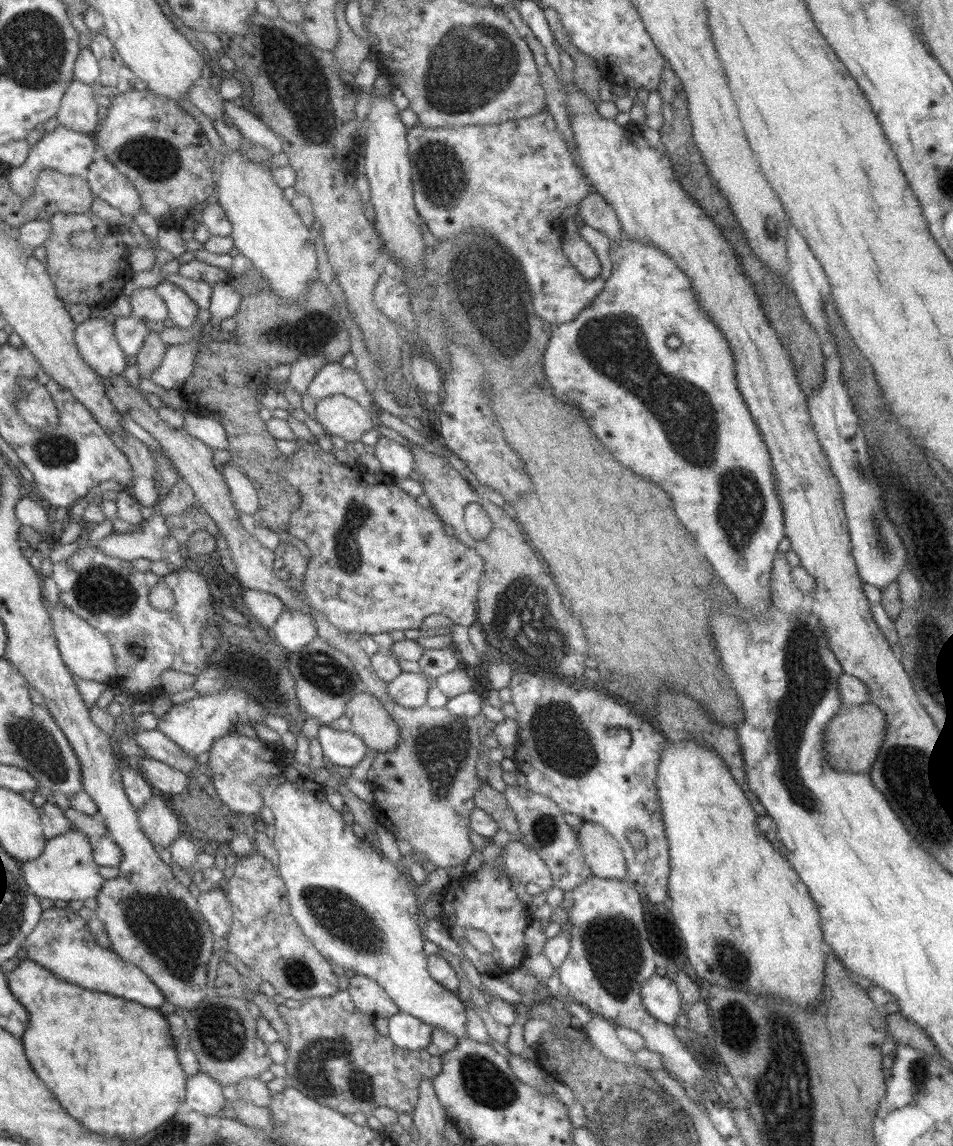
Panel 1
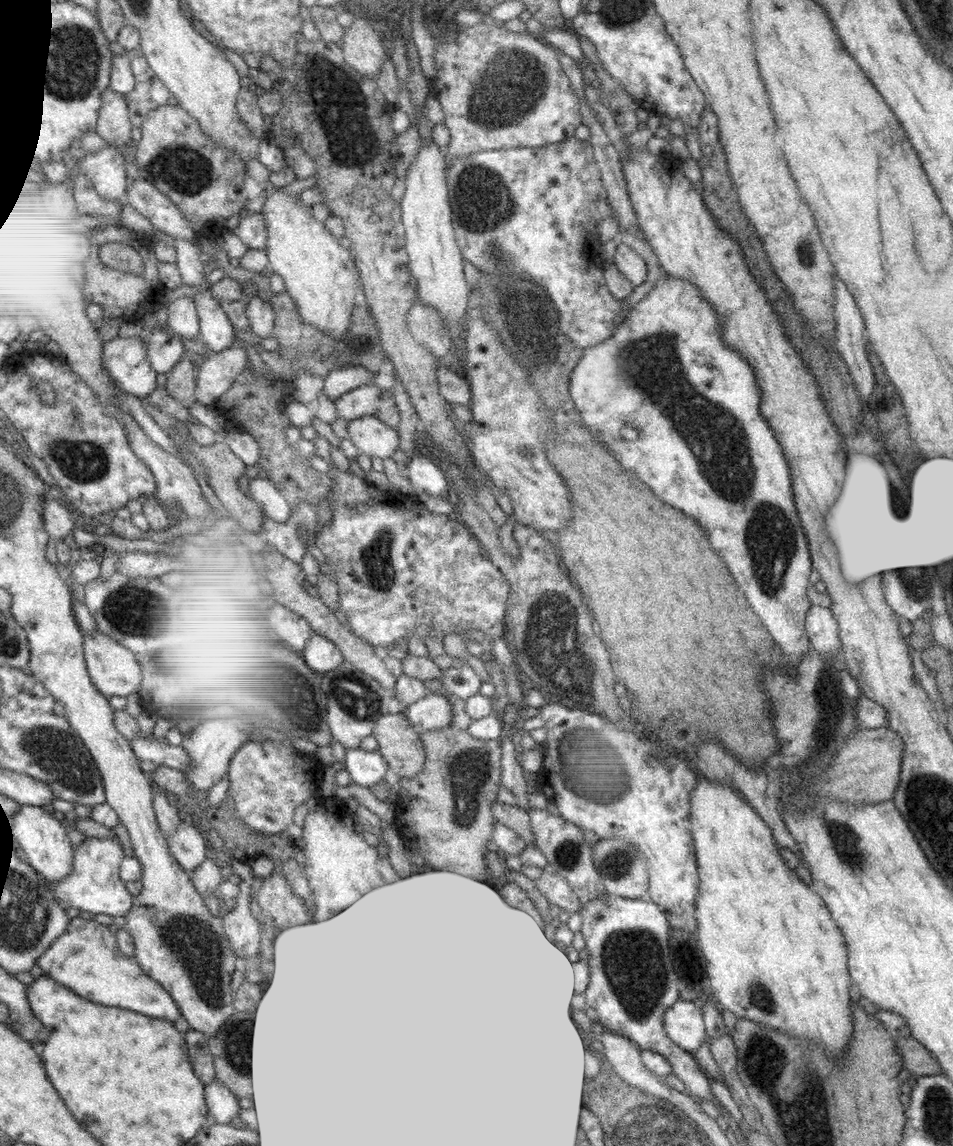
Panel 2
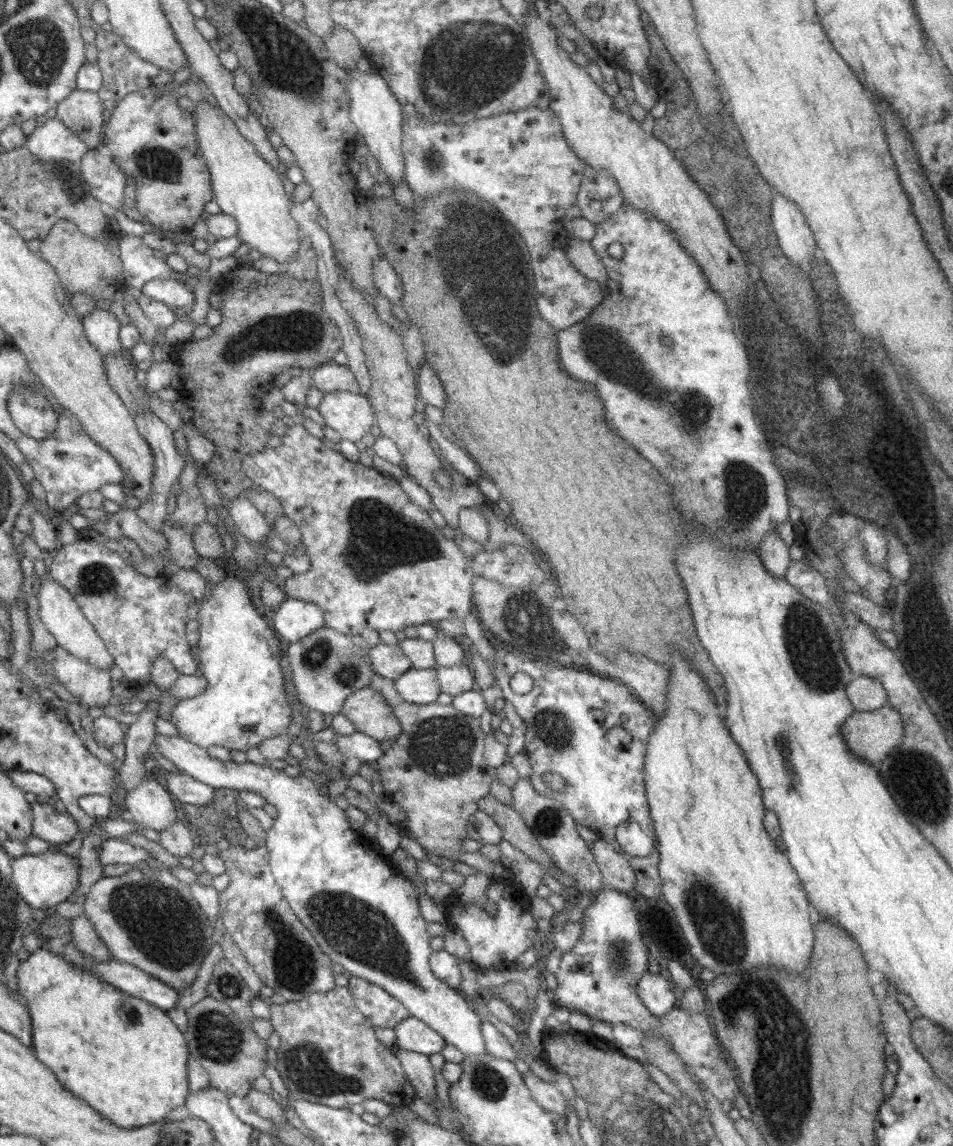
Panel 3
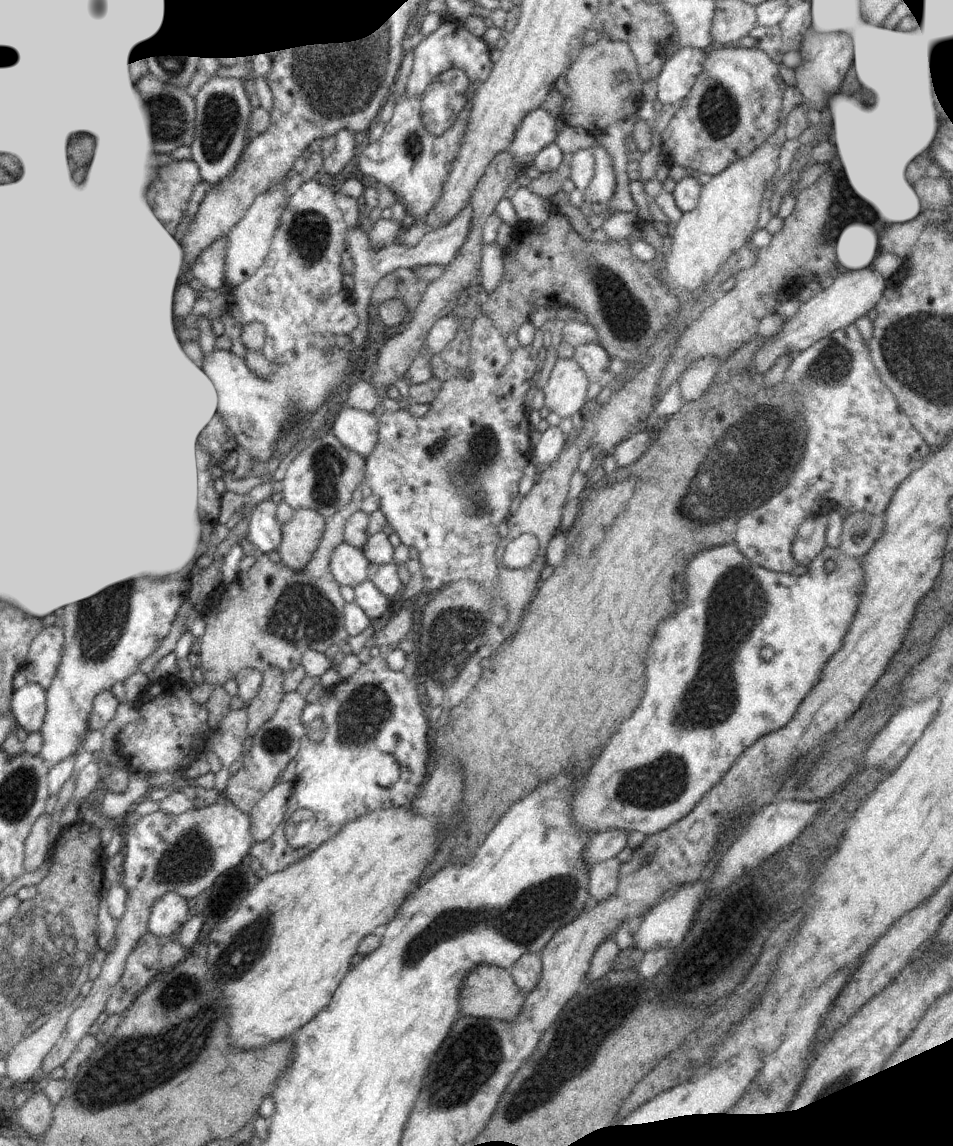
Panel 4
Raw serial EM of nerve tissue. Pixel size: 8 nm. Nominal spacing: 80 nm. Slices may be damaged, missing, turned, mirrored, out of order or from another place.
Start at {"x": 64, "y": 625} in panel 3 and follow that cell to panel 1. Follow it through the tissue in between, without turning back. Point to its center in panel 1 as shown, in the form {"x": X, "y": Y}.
{"x": 87, "y": 654}

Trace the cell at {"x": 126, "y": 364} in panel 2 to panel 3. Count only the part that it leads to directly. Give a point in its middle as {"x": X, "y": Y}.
{"x": 101, "y": 329}

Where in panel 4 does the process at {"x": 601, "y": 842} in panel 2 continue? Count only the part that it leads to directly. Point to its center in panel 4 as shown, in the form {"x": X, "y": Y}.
{"x": 269, "y": 814}

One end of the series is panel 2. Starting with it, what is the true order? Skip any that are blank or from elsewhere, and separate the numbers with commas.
2, 1, 4, 3

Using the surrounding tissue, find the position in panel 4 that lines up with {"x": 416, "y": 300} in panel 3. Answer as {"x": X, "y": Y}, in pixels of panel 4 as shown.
{"x": 700, "y": 405}

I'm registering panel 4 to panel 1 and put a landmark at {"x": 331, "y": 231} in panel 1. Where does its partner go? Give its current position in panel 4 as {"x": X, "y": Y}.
{"x": 727, "y": 299}

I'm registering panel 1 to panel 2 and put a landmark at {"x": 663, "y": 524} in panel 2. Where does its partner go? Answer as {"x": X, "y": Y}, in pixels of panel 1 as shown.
{"x": 633, "y": 500}

